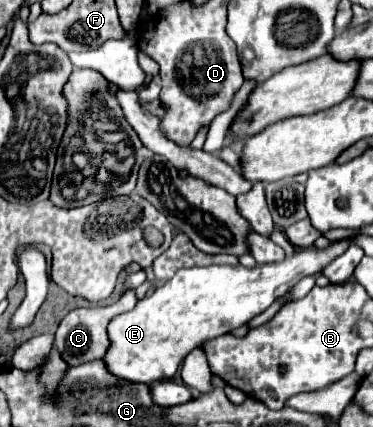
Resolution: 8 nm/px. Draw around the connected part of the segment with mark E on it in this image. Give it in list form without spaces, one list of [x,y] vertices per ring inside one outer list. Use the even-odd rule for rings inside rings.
[[[348,240],[330,244],[326,250],[298,250],[280,264],[264,264],[252,270],[244,266],[184,268],[172,280],[158,286],[152,296],[138,300],[134,310],[118,314],[108,324],[110,346],[104,364],[110,374],[128,382],[158,382],[172,378],[180,362],[202,342],[222,336],[264,312],[278,296],[292,288],[300,278],[320,272],[330,258],[348,248]],[[176,330],[176,344],[174,344]]]

